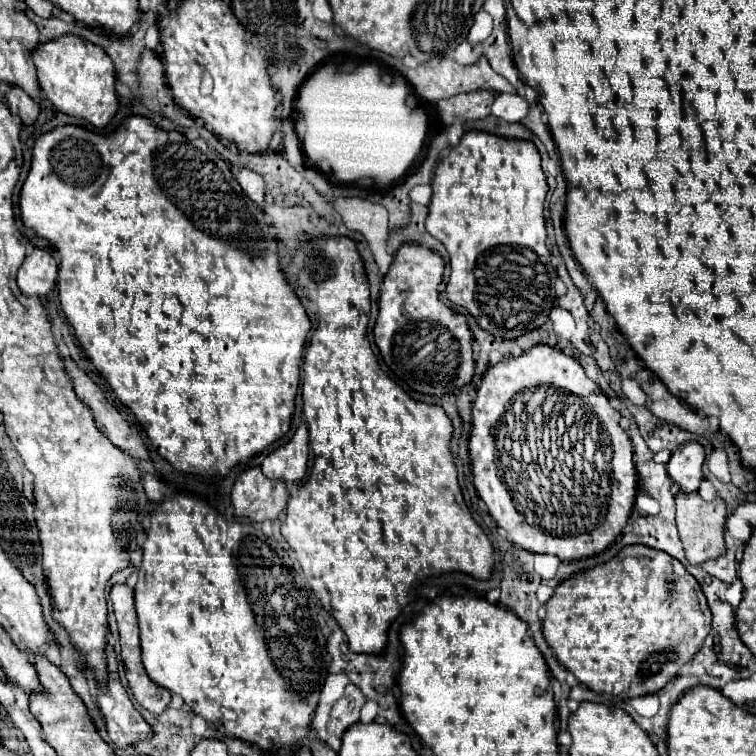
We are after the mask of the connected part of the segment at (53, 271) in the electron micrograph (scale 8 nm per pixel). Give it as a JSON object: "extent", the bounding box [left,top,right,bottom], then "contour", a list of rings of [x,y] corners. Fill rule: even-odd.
{"extent":[17,249,57,299],"contour":[[[35,249],[27,255],[25,263],[19,269],[17,285],[27,297],[43,299],[53,287],[57,279],[57,261],[41,249]]]}

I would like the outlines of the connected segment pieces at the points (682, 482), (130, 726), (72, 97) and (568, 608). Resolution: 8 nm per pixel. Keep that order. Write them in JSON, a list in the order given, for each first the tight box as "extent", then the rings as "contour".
[{"extent":[667,441,705,493],"contour":[[[689,441],[681,445],[677,451],[673,451],[667,463],[667,473],[681,487],[681,491],[693,493],[699,489],[699,483],[703,481],[703,463],[705,463],[703,445],[697,441]]]},{"extent":[97,677,153,747],"contour":[[[117,677],[107,679],[105,685],[97,683],[97,703],[105,717],[109,739],[115,745],[125,747],[139,739],[147,739],[153,733],[149,723],[139,715],[139,711],[135,711],[125,687]]]},{"extent":[31,35,117,127],"contour":[[[61,35],[47,43],[39,43],[33,49],[31,59],[37,69],[39,87],[45,99],[49,99],[59,111],[81,117],[95,127],[105,127],[117,111],[115,95],[115,71],[109,55],[101,47],[79,39],[77,35]]]},{"extent":[543,545,711,699],"contour":[[[625,545],[611,561],[603,563],[601,567],[593,567],[593,569],[587,569],[583,573],[575,573],[573,577],[561,581],[557,585],[553,597],[545,603],[545,611],[547,611],[547,615],[543,619],[545,641],[553,649],[555,657],[565,665],[565,669],[571,671],[577,677],[579,683],[583,683],[585,687],[589,687],[597,693],[607,693],[607,695],[613,695],[613,697],[627,697],[627,699],[641,697],[641,695],[655,693],[655,691],[663,689],[677,675],[681,665],[689,663],[695,657],[695,653],[701,649],[705,637],[711,631],[711,611],[709,611],[707,599],[705,599],[697,579],[683,567],[683,563],[679,563],[671,555],[665,555],[665,551],[657,551],[657,549],[645,547],[645,545]]]}]

